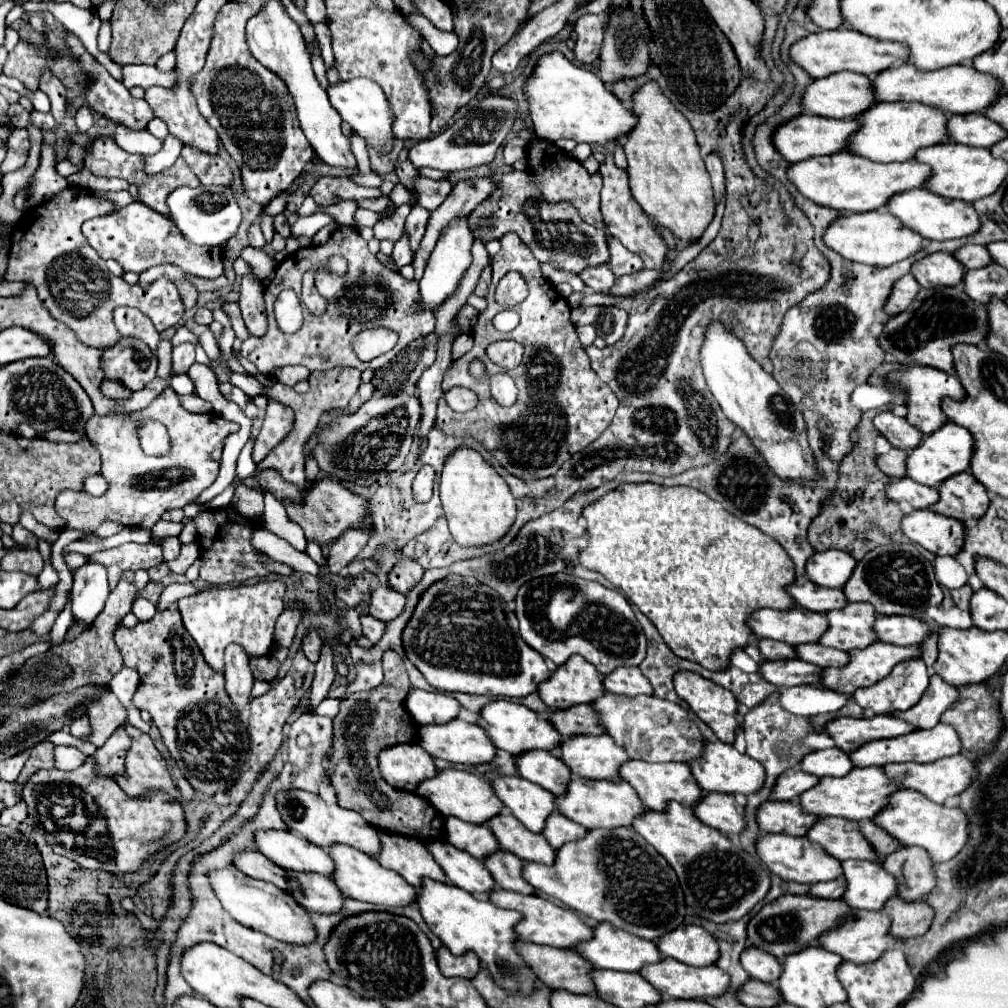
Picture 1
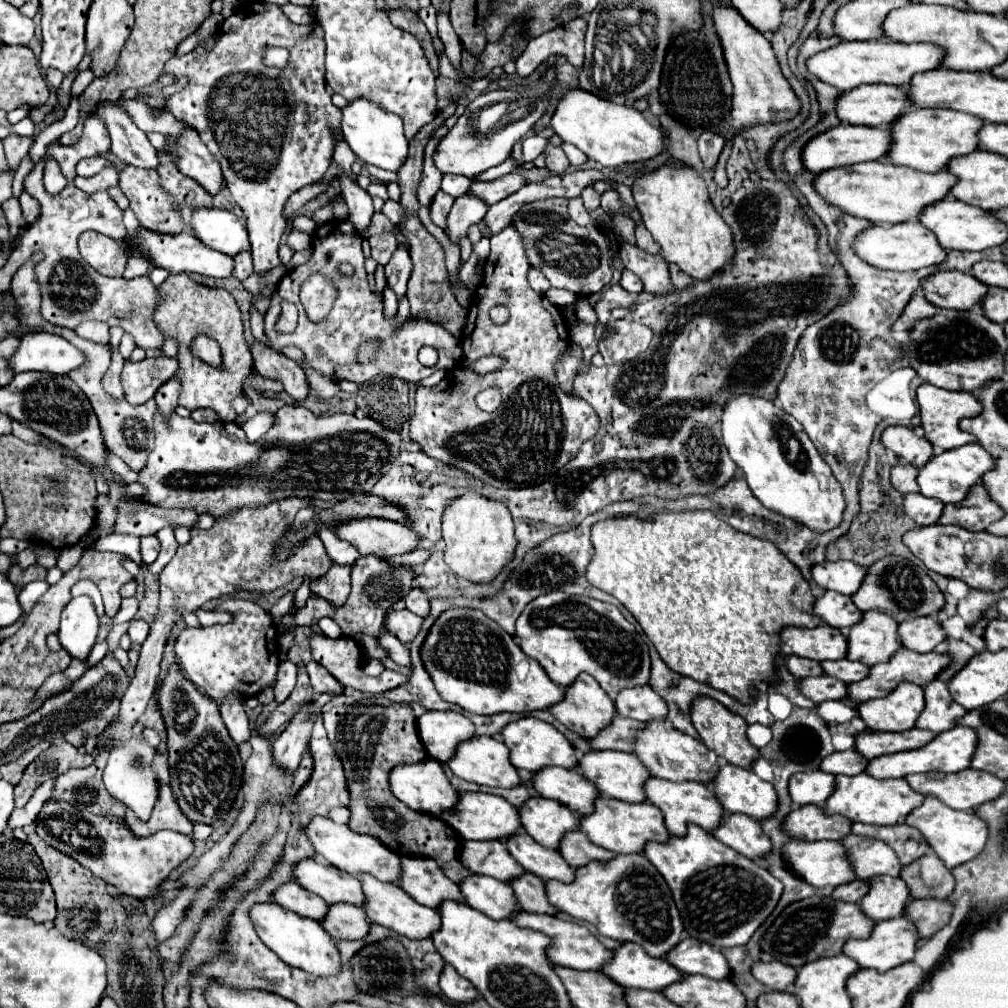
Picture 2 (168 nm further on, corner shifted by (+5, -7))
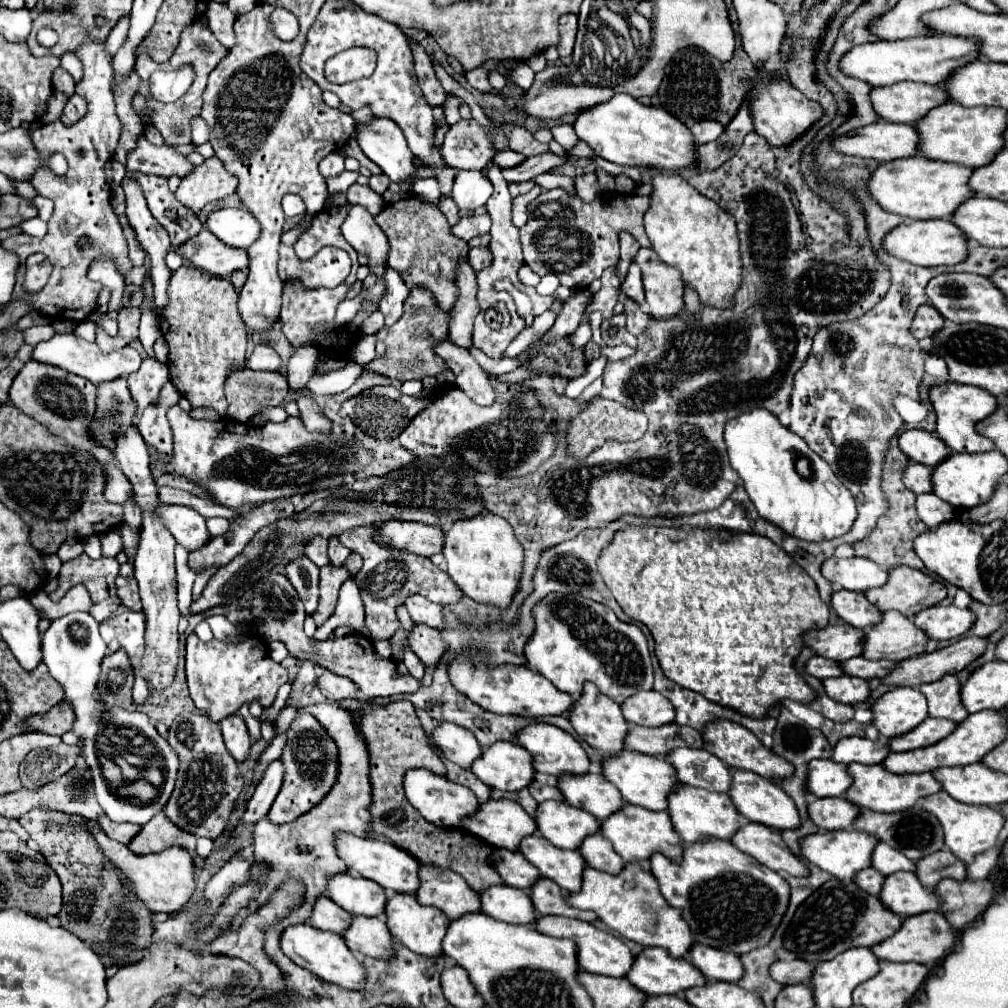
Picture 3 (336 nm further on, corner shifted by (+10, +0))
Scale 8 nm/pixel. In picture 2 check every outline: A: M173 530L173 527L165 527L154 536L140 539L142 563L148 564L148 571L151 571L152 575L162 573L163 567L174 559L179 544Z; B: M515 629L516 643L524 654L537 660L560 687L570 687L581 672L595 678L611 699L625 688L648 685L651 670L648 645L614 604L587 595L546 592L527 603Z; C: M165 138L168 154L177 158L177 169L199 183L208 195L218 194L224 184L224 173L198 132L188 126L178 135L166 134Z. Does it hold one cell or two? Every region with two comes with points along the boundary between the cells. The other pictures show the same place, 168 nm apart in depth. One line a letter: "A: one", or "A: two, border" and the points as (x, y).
A: two, border (154, 534), (159, 542), (159, 551), (148, 565)
B: one
C: one

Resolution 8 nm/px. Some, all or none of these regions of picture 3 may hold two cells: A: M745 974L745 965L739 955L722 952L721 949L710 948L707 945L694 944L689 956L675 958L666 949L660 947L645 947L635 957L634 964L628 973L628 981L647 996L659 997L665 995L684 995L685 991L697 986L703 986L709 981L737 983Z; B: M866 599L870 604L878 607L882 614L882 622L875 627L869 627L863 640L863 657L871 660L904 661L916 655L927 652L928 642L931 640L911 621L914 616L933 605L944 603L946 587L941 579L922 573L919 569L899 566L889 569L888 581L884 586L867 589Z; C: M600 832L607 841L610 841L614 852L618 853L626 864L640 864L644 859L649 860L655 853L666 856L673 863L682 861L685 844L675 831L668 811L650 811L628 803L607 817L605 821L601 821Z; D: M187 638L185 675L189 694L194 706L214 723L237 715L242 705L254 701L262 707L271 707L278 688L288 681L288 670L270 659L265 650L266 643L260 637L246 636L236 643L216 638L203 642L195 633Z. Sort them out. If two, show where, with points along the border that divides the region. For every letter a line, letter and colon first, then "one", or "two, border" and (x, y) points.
A: two, border (688, 957), (697, 969), (706, 980)
B: two, border (883, 612), (895, 609), (910, 619)
C: one
D: one

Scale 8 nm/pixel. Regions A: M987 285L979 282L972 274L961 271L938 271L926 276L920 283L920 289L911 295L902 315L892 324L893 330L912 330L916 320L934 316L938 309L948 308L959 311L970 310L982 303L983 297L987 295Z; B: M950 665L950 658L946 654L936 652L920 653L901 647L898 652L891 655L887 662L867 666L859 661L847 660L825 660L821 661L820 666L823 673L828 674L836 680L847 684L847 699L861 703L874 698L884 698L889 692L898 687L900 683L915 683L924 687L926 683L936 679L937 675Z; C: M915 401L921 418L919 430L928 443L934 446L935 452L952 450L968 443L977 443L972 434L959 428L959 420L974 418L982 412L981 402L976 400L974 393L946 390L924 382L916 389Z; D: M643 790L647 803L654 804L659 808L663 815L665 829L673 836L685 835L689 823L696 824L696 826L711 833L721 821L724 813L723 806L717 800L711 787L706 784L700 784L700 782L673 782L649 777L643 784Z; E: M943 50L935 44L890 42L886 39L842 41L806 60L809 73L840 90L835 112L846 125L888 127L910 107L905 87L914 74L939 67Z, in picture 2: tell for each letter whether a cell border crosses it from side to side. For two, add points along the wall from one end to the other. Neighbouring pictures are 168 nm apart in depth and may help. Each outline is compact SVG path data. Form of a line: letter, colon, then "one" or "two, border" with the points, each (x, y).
A: two, border (920, 288), (922, 295), (937, 309)
B: two, border (870, 667), (863, 679), (847, 685)
C: one
D: one
E: two, border (904, 88), (899, 85), (876, 82), (861, 83), (849, 90), (840, 92)

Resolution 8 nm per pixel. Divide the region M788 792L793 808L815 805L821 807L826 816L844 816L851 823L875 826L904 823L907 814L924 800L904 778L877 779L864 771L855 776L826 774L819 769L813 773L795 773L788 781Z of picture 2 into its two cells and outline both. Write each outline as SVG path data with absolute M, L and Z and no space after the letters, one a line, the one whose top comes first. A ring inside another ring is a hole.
M817 769L813 773L795 773L788 781L788 792L792 807L815 805L821 807L833 793L835 775Z
M864 771L855 776L835 775L833 793L821 806L826 816L844 816L851 823L894 826L904 823L907 814L919 806L924 796L911 788L904 778L877 779Z

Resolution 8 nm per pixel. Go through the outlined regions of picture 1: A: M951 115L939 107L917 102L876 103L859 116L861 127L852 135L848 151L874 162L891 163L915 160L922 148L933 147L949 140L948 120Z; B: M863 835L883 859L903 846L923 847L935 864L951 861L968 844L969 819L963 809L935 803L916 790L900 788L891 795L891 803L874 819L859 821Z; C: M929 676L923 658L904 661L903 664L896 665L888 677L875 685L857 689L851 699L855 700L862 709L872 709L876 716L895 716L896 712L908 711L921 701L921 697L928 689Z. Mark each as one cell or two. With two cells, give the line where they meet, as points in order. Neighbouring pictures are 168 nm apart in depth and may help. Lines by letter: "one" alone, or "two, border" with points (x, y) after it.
A: one
B: two, border (871, 819), (887, 831), (903, 845)
C: one

